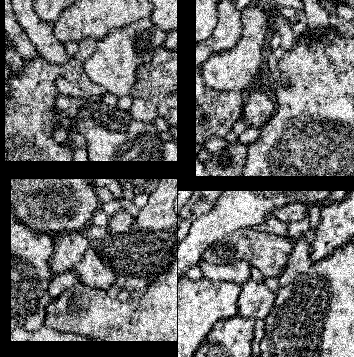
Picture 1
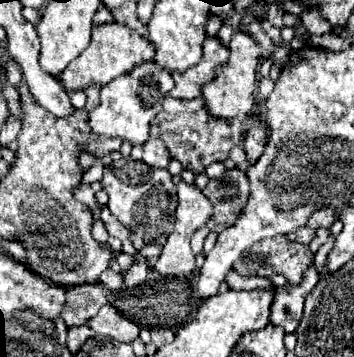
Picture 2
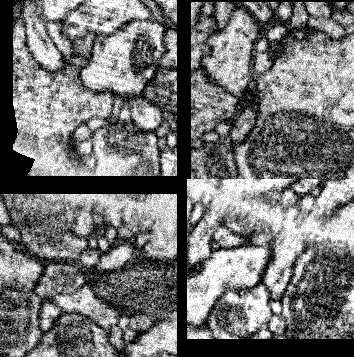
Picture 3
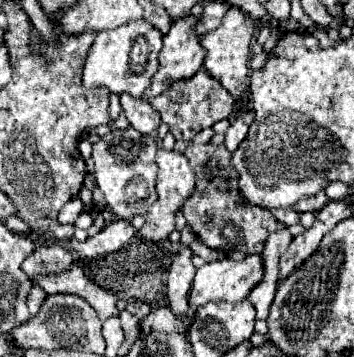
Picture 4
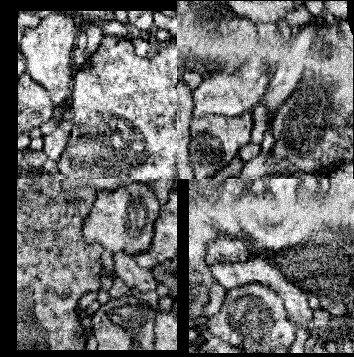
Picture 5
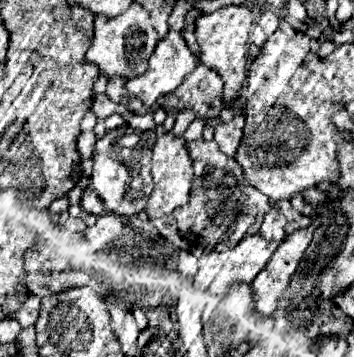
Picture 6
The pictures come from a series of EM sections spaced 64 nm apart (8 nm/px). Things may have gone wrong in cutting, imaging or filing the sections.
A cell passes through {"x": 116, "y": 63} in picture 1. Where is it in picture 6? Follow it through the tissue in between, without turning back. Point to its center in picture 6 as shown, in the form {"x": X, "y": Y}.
{"x": 122, "y": 46}

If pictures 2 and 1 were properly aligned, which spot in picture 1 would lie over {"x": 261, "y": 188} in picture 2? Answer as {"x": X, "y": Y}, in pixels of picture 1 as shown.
{"x": 259, "y": 162}

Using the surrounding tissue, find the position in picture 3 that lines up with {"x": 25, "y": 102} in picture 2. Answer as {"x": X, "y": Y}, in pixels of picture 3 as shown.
{"x": 18, "y": 55}

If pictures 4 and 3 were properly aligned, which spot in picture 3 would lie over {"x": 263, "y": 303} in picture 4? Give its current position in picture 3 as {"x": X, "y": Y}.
{"x": 281, "y": 287}

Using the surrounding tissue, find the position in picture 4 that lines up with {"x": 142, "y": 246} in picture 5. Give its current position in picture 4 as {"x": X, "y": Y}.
{"x": 146, "y": 80}

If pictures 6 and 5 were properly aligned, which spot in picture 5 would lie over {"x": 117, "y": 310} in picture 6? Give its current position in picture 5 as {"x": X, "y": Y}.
{"x": 295, "y": 299}

